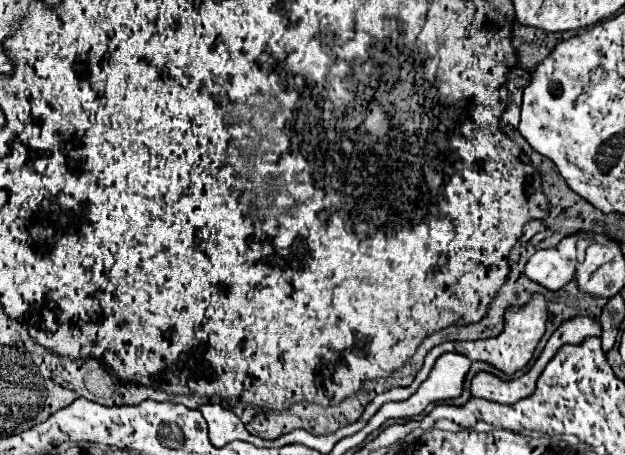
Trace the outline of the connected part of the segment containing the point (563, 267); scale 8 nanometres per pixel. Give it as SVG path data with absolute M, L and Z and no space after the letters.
M538 250L526 262L522 274L546 290L558 292L574 278L574 264L564 260L558 250Z

